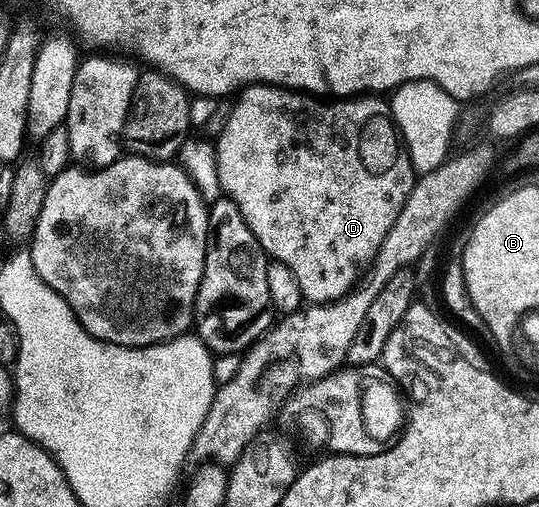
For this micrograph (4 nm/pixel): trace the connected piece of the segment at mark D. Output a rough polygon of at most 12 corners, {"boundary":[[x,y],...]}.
{"boundary":[[249,84],[223,194],[307,302],[373,266],[416,180],[389,100]]}

